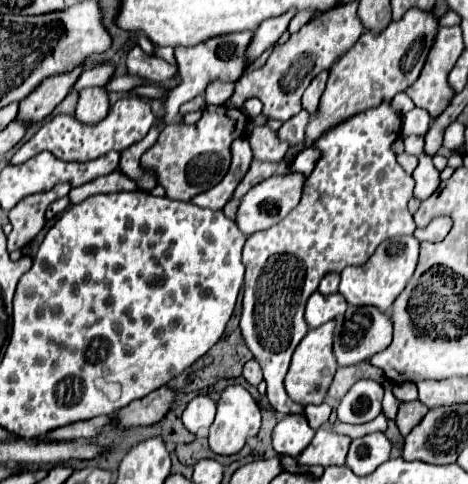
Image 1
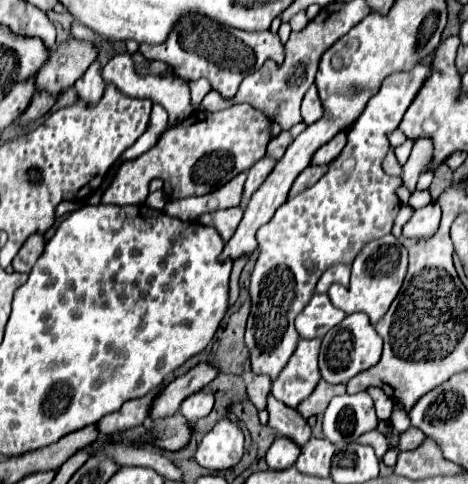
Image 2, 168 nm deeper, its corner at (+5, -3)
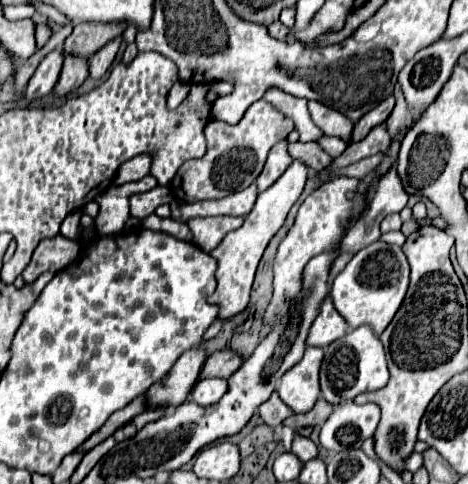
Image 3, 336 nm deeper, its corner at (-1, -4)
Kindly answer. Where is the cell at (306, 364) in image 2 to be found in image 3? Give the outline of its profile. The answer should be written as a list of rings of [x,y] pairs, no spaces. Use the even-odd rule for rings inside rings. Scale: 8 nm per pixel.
[[[306,346],[302,360],[286,372],[280,380],[278,394],[286,406],[290,406],[294,412],[308,412],[314,402],[320,396],[320,384],[318,384],[318,372],[322,362],[324,350]]]

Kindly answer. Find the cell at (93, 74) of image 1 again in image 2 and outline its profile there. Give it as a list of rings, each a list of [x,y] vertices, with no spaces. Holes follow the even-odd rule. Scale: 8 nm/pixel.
[[[130,53],[124,55],[114,55],[106,67],[102,67],[102,77],[106,83],[114,83],[124,95],[130,97],[148,97],[154,103],[160,103],[168,113],[168,127],[172,129],[180,125],[188,115],[192,115],[192,105],[190,105],[190,87],[186,79],[180,79],[176,75],[140,75],[134,69],[134,61]]]

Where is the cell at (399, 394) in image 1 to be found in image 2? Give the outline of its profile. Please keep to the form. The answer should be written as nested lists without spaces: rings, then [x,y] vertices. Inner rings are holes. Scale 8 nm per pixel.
[[[394,405],[393,411],[390,417],[392,427],[399,433],[406,431],[410,427],[409,415],[402,409],[401,406]]]

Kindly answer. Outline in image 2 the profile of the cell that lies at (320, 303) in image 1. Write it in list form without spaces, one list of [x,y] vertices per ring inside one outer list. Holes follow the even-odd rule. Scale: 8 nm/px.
[[[314,293],[310,303],[300,311],[296,319],[296,329],[302,339],[324,337],[332,327],[340,325],[346,315],[332,307],[326,293]]]

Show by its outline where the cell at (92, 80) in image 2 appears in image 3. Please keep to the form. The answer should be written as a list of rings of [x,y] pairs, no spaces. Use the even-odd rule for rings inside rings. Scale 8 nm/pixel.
[[[116,38],[116,40],[108,42],[102,50],[98,50],[98,52],[88,60],[88,68],[90,68],[90,78],[92,78],[92,80],[100,80],[100,78],[106,74],[106,70],[110,68],[110,64],[112,64],[116,52],[118,52],[120,40],[122,40],[122,38]]]

